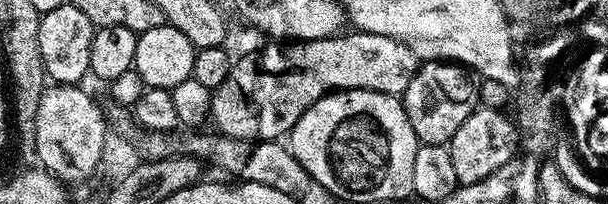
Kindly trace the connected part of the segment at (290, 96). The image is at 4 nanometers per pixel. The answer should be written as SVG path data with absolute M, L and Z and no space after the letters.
M341 32L331 38L319 38L309 42L289 41L287 44L268 44L261 50L237 57L233 61L226 80L212 95L210 122L228 138L249 140L280 140L292 129L306 108L310 108L325 94L337 90L373 90L383 94L403 95L418 69L418 55L409 46L390 36Z

